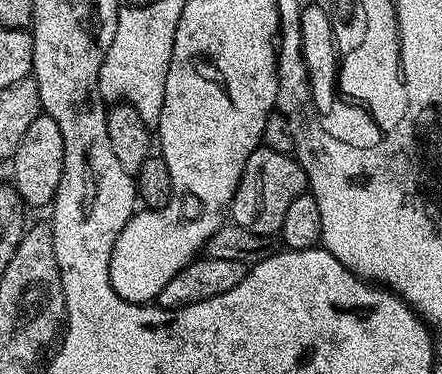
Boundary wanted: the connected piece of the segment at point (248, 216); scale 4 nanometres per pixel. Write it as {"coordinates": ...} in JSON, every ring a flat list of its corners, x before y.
{"coordinates":[[261,145,248,156,248,164,244,164,244,172,240,176,240,184,230,202,228,211,233,225,248,228,248,232,274,236,281,231,284,224,284,212,288,212,292,200,307,189,306,174,302,170,297,157,272,151]]}

